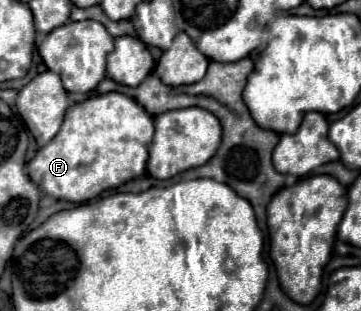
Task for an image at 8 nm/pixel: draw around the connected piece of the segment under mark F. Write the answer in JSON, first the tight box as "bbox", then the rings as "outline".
{"bbox":[27,92,155,204],"outline":[[[119,92],[91,96],[85,102],[73,104],[67,110],[61,132],[47,146],[37,150],[35,158],[27,164],[27,172],[29,172],[29,178],[47,196],[81,204],[91,198],[97,198],[105,190],[117,188],[129,180],[139,178],[144,174],[151,176],[147,172],[147,162],[149,162],[149,146],[151,146],[153,138],[155,138],[155,117],[147,114],[133,98],[119,94]]]}

